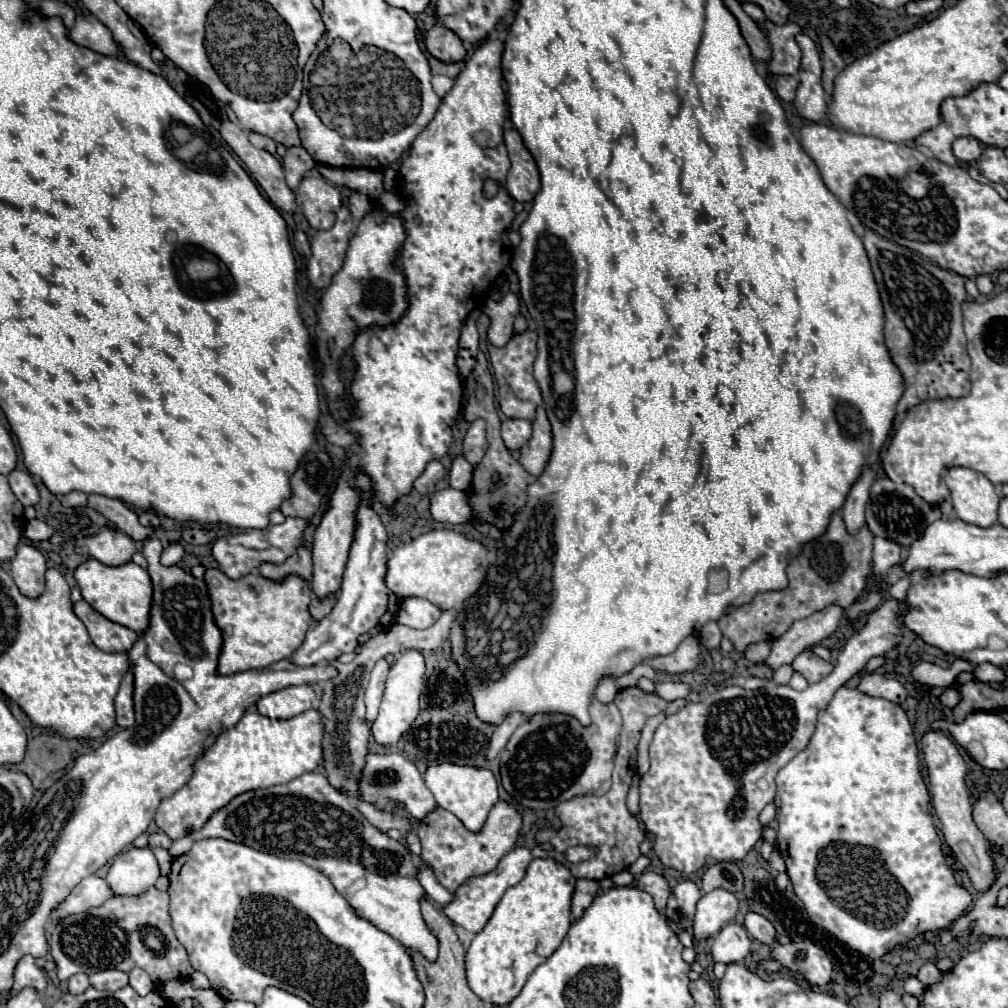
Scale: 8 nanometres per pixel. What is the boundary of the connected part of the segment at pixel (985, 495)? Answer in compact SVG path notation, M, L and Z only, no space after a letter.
M951 467L945 483L951 491L959 519L977 527L991 527L997 521L999 495L983 473L965 467Z

